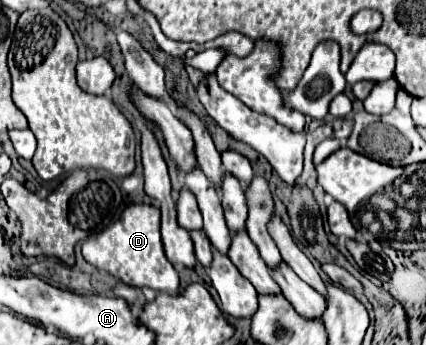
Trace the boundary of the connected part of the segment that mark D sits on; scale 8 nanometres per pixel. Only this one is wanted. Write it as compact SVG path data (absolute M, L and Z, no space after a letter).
M146 203L128 205L118 221L114 221L110 227L106 227L98 234L89 235L84 240L82 243L84 259L98 269L110 271L114 277L120 277L126 285L176 293L178 275L162 251L158 219L160 219L160 209L156 209L154 205L146 205Z

